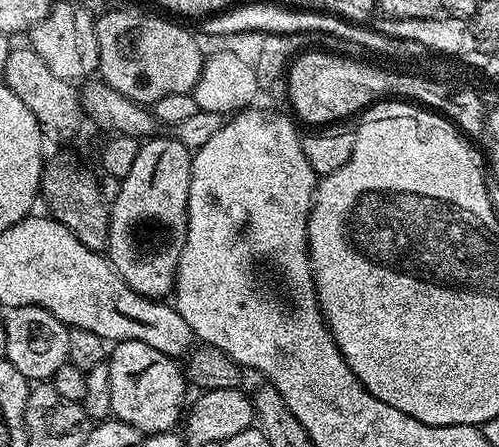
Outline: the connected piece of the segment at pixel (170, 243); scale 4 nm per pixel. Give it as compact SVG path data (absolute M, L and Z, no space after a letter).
M152 136L142 143L137 152L137 160L129 176L122 178L121 192L117 200L110 203L109 240L105 257L116 272L137 292L146 298L163 300L175 289L175 273L181 252L185 248L187 235L187 201L191 183L192 151L187 149L175 137L159 138Z

